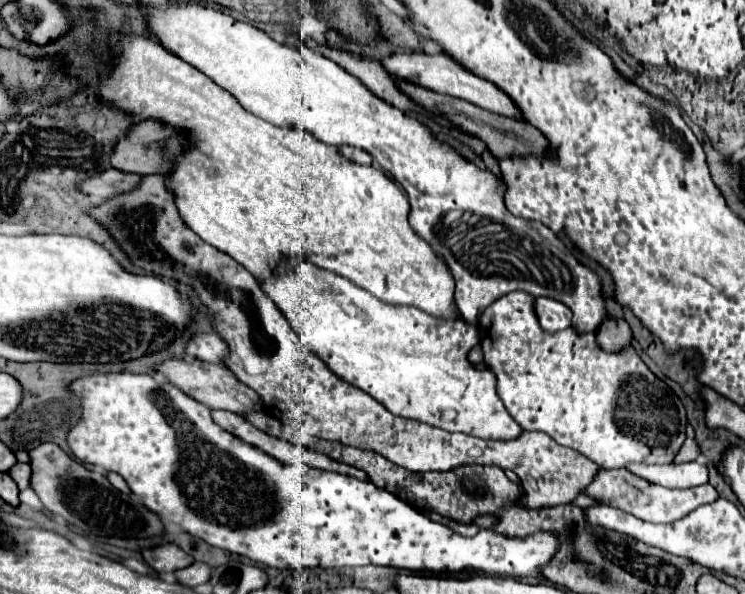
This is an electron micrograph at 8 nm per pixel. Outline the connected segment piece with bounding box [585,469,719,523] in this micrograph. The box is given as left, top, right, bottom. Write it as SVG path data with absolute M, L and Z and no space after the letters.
M625 469L601 471L601 475L597 475L597 479L589 485L589 489L585 493L593 495L603 505L613 505L613 507L623 509L649 523L673 523L673 521L685 517L689 511L695 511L697 507L701 507L705 503L713 503L713 499L719 497L717 491L709 483L691 487L691 489L665 489L665 487L649 483L647 479L635 477L633 473L629 473Z

